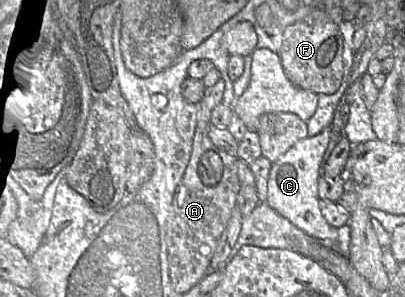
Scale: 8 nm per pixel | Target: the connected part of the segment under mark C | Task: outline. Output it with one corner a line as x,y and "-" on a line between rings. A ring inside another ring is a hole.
350,88
346,89
334,113
330,127
326,127
315,136
299,140
284,155
274,161
267,183
266,203
293,225
307,235
322,240
325,245
333,245
348,257
350,246
350,228
331,226
323,217
319,207
318,182
321,177
321,163
331,139
331,130
343,136
343,130
348,122
352,95

